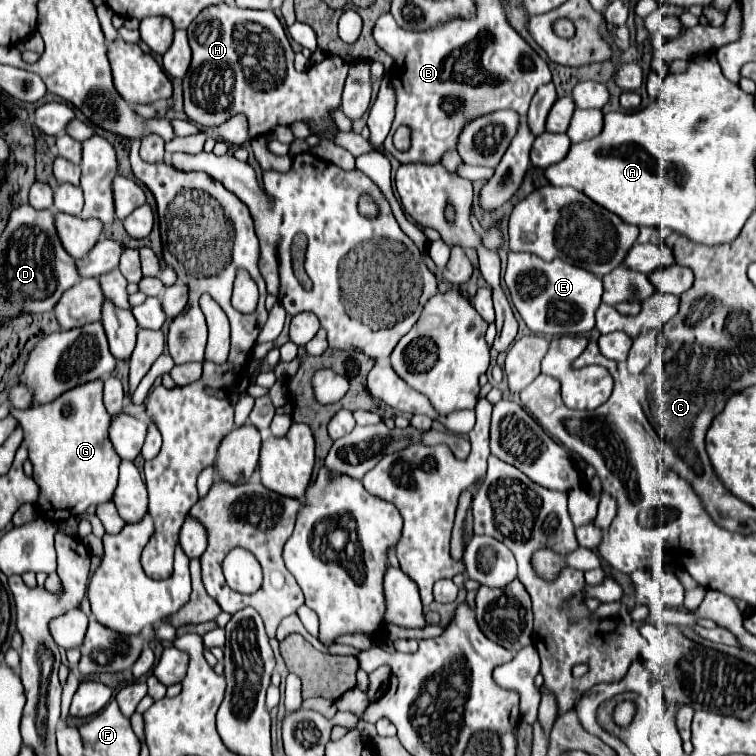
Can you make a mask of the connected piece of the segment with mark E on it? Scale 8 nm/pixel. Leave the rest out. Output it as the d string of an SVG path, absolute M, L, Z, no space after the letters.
M508 253L504 281L510 289L510 299L518 309L528 329L536 335L578 335L594 329L594 313L602 299L602 281L562 259L542 261L532 253Z

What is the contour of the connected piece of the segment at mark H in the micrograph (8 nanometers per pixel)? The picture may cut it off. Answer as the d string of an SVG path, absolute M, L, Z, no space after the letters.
M226 3L202 9L188 27L188 39L192 47L192 65L190 73L186 73L184 77L184 111L192 121L204 127L216 127L220 125L220 121L226 121L236 113L244 113L248 115L250 135L254 137L266 135L274 125L290 125L294 121L304 121L320 139L320 143L312 147L312 153L324 161L340 165L342 169L352 169L356 157L344 147L336 145L332 137L326 137L326 133L338 131L332 119L332 111L340 109L342 87L348 75L348 63L342 57L328 55L322 63L314 63L308 67L308 71L298 73L294 69L294 51L290 47L290 41L282 29L280 19L272 11L250 11L236 5L230 7Z

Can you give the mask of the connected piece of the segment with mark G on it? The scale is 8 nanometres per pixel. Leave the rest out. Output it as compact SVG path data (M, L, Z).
M88 381L68 389L50 403L34 405L28 411L12 409L12 415L24 429L24 443L34 465L32 479L38 483L42 497L36 509L42 517L64 521L86 513L90 505L100 505L112 499L118 485L120 457L112 447L108 429L112 415L102 403L104 381Z

